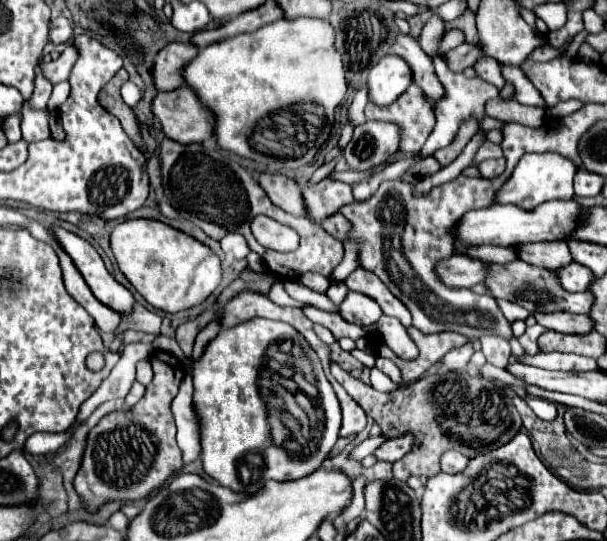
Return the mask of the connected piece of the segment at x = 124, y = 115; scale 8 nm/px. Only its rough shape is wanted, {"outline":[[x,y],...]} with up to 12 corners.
{"outline":[[119,70],[119,86],[105,86],[99,102],[121,120],[129,138],[139,146],[139,126],[119,90],[127,80]]}

